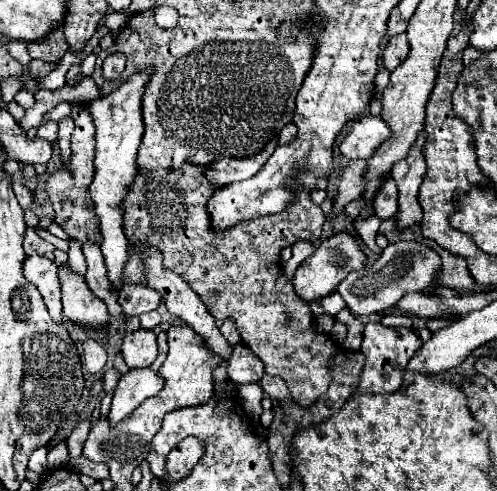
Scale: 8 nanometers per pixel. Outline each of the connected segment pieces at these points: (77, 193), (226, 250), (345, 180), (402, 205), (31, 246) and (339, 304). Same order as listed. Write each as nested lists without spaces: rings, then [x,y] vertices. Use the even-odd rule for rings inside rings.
[[[70,102],[72,112],[70,118],[74,120],[74,132],[70,138],[70,160],[62,164],[56,172],[52,172],[46,180],[46,194],[52,202],[54,208],[54,222],[74,240],[78,242],[92,242],[92,244],[102,244],[102,234],[100,234],[100,220],[94,212],[94,202],[90,198],[90,184],[94,178],[94,154],[96,154],[96,142],[94,142],[94,124],[92,116],[82,102]]]
[[[184,164],[184,168],[178,170],[136,170],[138,172],[134,176],[134,182],[128,188],[126,198],[122,200],[122,228],[130,244],[128,262],[122,272],[122,284],[144,284],[144,264],[140,260],[140,254],[136,254],[134,246],[136,242],[152,244],[156,250],[162,252],[164,268],[184,278],[190,284],[190,288],[196,290],[196,294],[202,298],[202,302],[216,320],[230,318],[236,322],[242,342],[264,362],[266,374],[280,376],[288,384],[288,390],[292,392],[292,398],[300,408],[312,406],[328,390],[328,364],[330,358],[336,356],[338,346],[328,334],[318,332],[310,306],[296,296],[292,282],[282,272],[280,252],[298,240],[316,242],[322,236],[322,226],[326,220],[322,208],[314,206],[314,202],[310,200],[310,192],[300,192],[300,200],[296,200],[296,204],[292,204],[288,212],[278,212],[276,216],[258,216],[256,220],[244,220],[244,224],[236,224],[236,228],[228,228],[228,232],[212,232],[212,222],[208,220],[206,204],[212,198],[212,192],[216,192],[216,184],[204,178],[206,168],[200,168],[200,164]]]
[[[350,160],[346,170],[342,172],[338,184],[338,196],[334,198],[334,210],[332,210],[334,216],[338,216],[348,202],[360,198],[360,192],[364,188],[364,168],[366,168],[364,164],[366,160]]]
[[[420,132],[416,144],[410,148],[408,158],[400,160],[392,168],[392,180],[398,186],[398,212],[394,216],[398,228],[410,228],[414,224],[420,224],[422,220],[422,208],[418,204],[418,188],[426,172],[426,162],[422,154],[424,142],[426,134]]]
[[[26,230],[26,240],[24,240],[24,250],[28,252],[28,256],[34,256],[34,254],[46,254],[46,252],[54,252],[54,244],[42,240],[34,230]]]
[[[338,292],[322,298],[320,304],[322,304],[322,308],[326,310],[326,314],[330,314],[330,316],[336,316],[342,308],[346,308],[346,304],[344,304],[344,300],[342,300],[342,296],[340,296]]]

